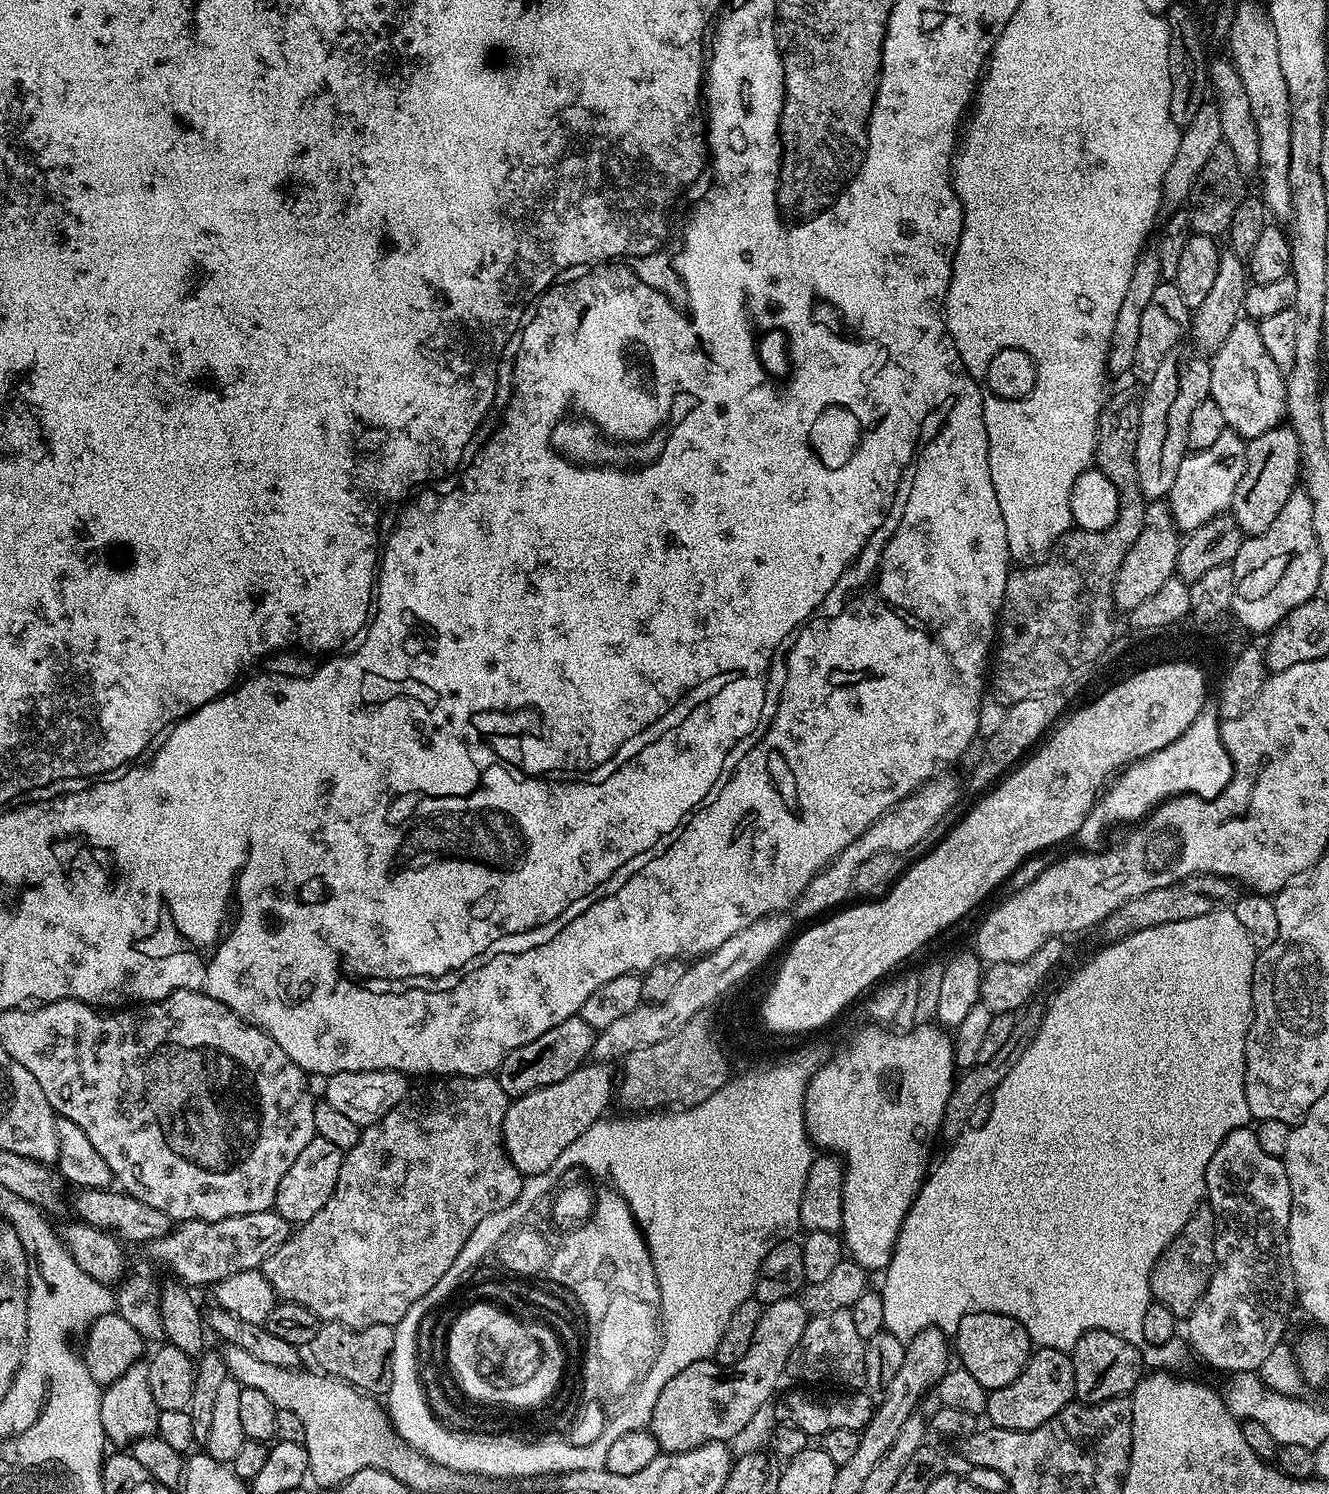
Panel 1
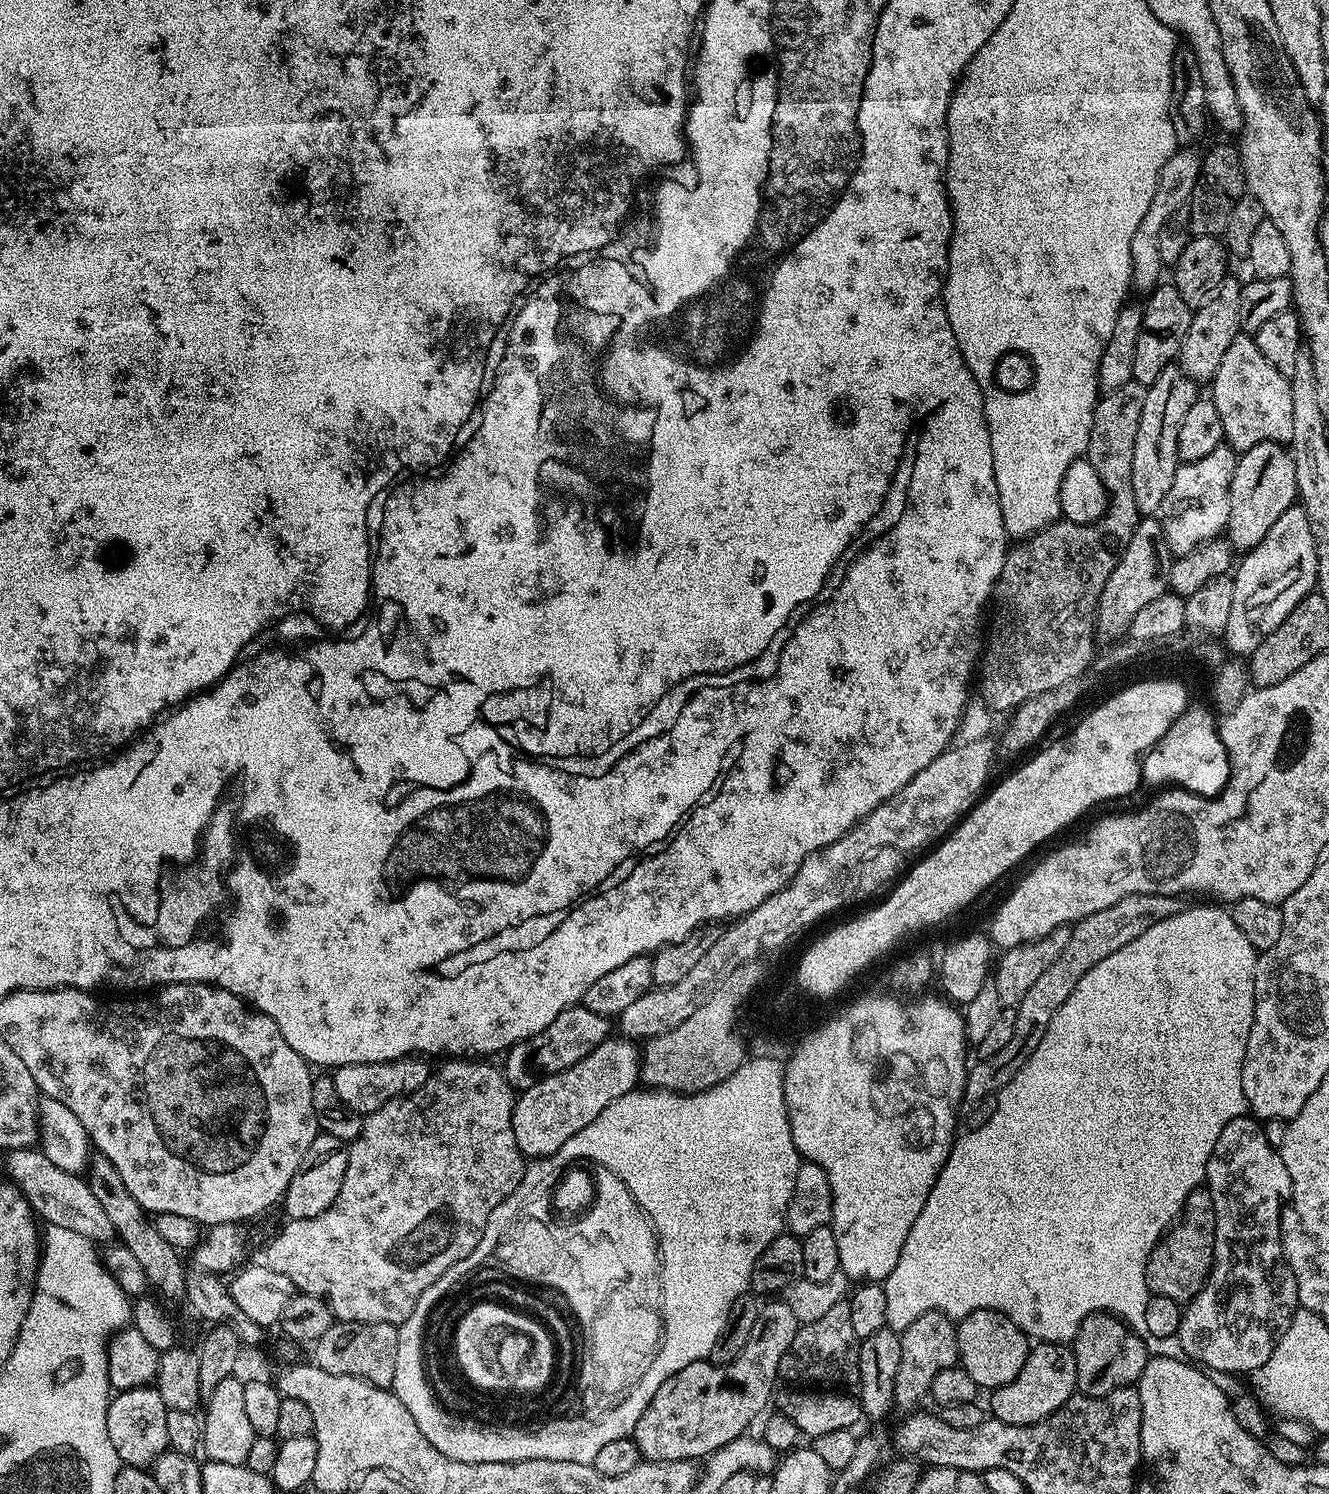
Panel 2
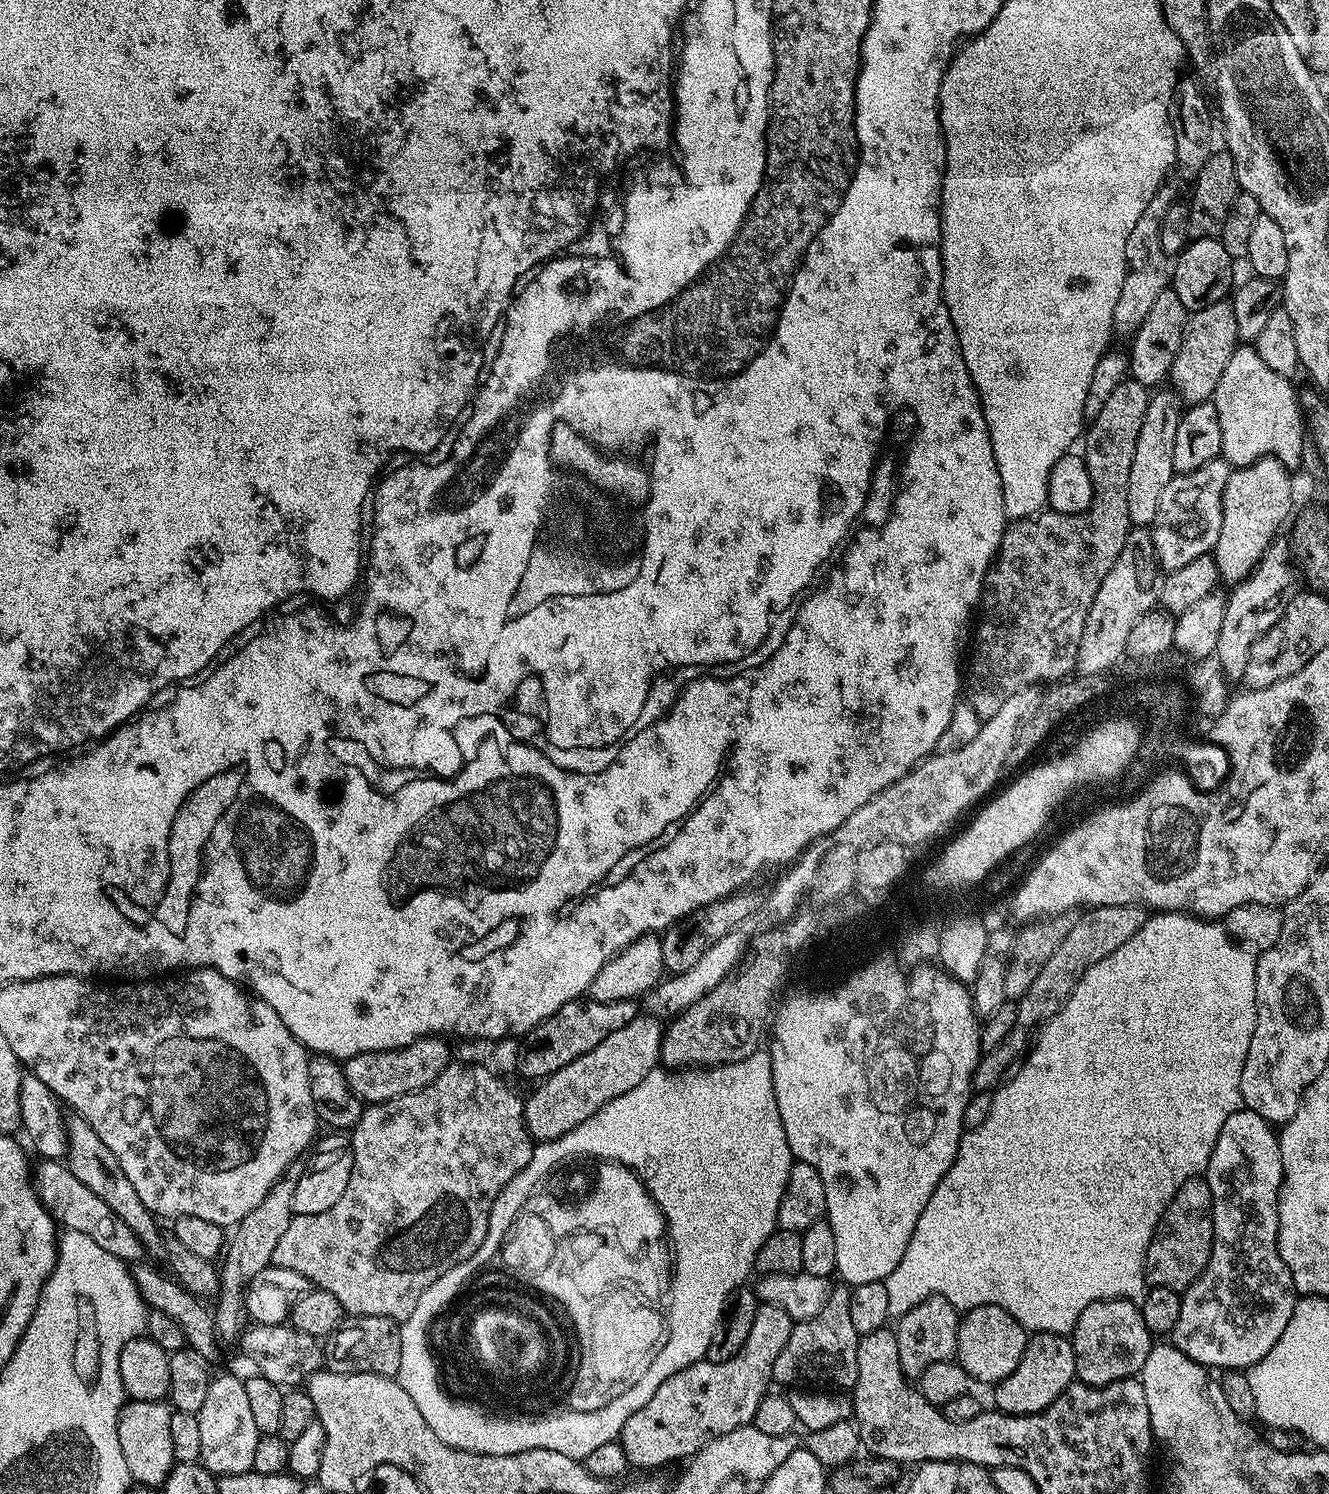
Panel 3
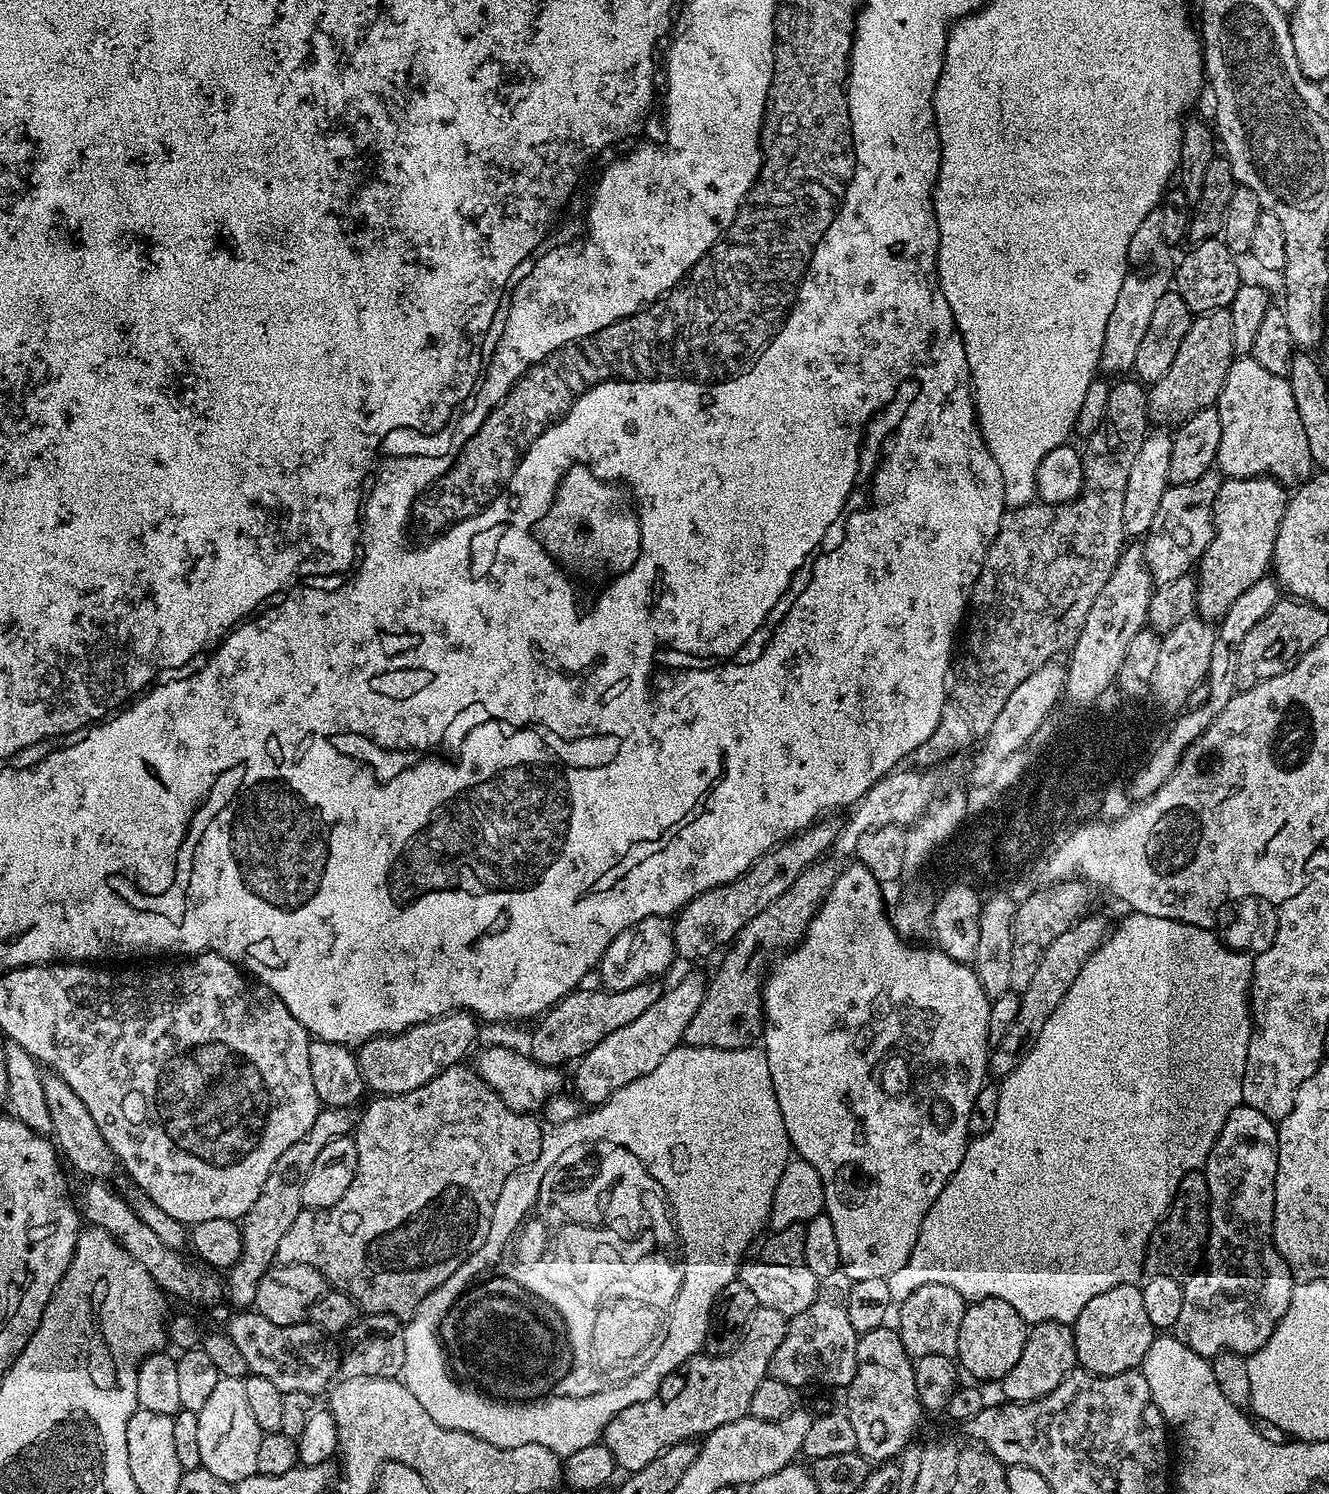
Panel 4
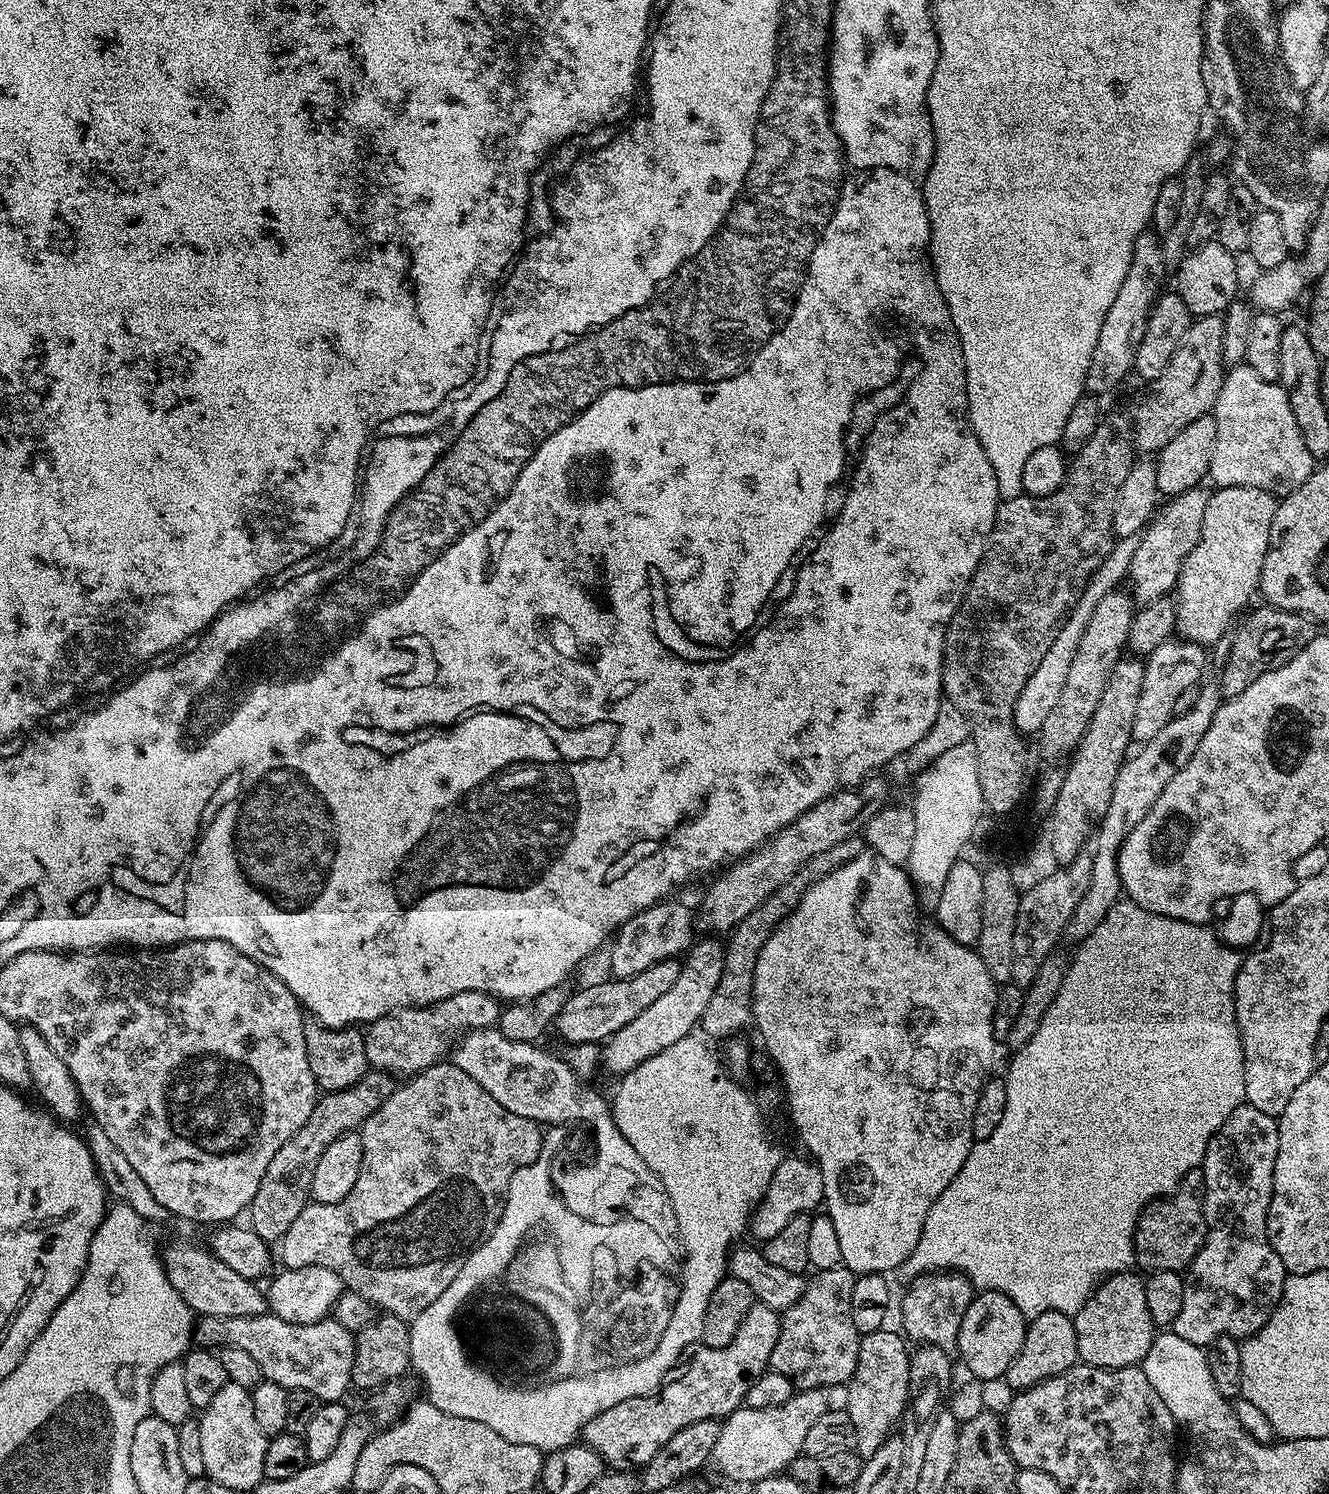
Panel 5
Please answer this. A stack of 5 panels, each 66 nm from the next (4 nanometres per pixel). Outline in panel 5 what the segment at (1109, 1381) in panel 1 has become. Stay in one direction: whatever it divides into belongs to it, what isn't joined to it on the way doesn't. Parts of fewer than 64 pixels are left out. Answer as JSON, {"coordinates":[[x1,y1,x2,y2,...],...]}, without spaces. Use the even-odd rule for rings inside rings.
{"coordinates":[[1129,1270,1126,1272,1115,1272,1113,1276,1105,1276,1096,1289,1092,1291,1092,1297,1075,1314,1076,1322,1076,1337,1078,1338,1078,1357,1083,1363,1094,1366,1095,1368,1130,1368,1139,1365,1145,1358,1152,1345,1152,1337,1154,1335,1154,1325,1150,1318,1150,1309,1146,1307,1146,1286,1141,1277,1135,1276,1135,1271]]}

